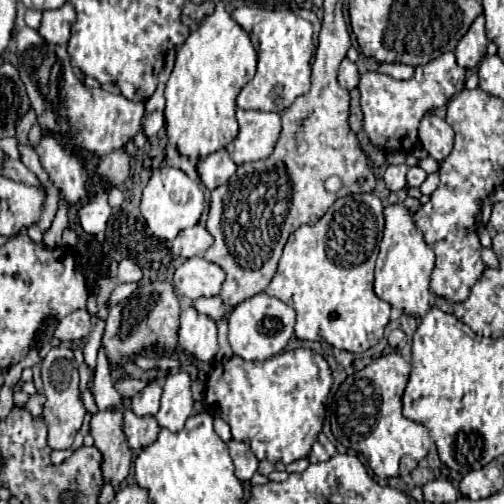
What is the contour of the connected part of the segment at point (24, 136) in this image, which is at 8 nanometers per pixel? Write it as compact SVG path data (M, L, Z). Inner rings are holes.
M30 110L22 120L17 122L16 126L16 140L20 142L20 144L26 144L28 142L28 132L30 132L30 128L36 124L37 117L34 114L34 110Z

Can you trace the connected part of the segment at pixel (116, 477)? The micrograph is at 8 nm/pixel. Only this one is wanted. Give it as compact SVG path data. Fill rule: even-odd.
M98 410L90 420L90 434L94 436L94 446L104 454L102 472L104 478L118 486L130 470L132 452L128 448L124 430L122 430L122 412L116 410Z

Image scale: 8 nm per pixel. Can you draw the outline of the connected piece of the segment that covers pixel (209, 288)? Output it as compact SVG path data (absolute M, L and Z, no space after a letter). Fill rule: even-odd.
M202 256L184 260L174 272L174 288L178 296L186 296L190 300L202 296L216 296L224 282L224 270L220 266L204 260Z

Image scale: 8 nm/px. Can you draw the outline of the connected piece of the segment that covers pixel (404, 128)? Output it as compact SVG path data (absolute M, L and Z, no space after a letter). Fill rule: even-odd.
M446 52L432 62L418 66L410 80L396 80L388 74L364 72L360 74L360 106L362 106L362 126L370 142L386 154L404 152L410 154L420 146L418 124L424 114L442 108L456 92L462 90L466 80L466 70L456 64L452 52Z

